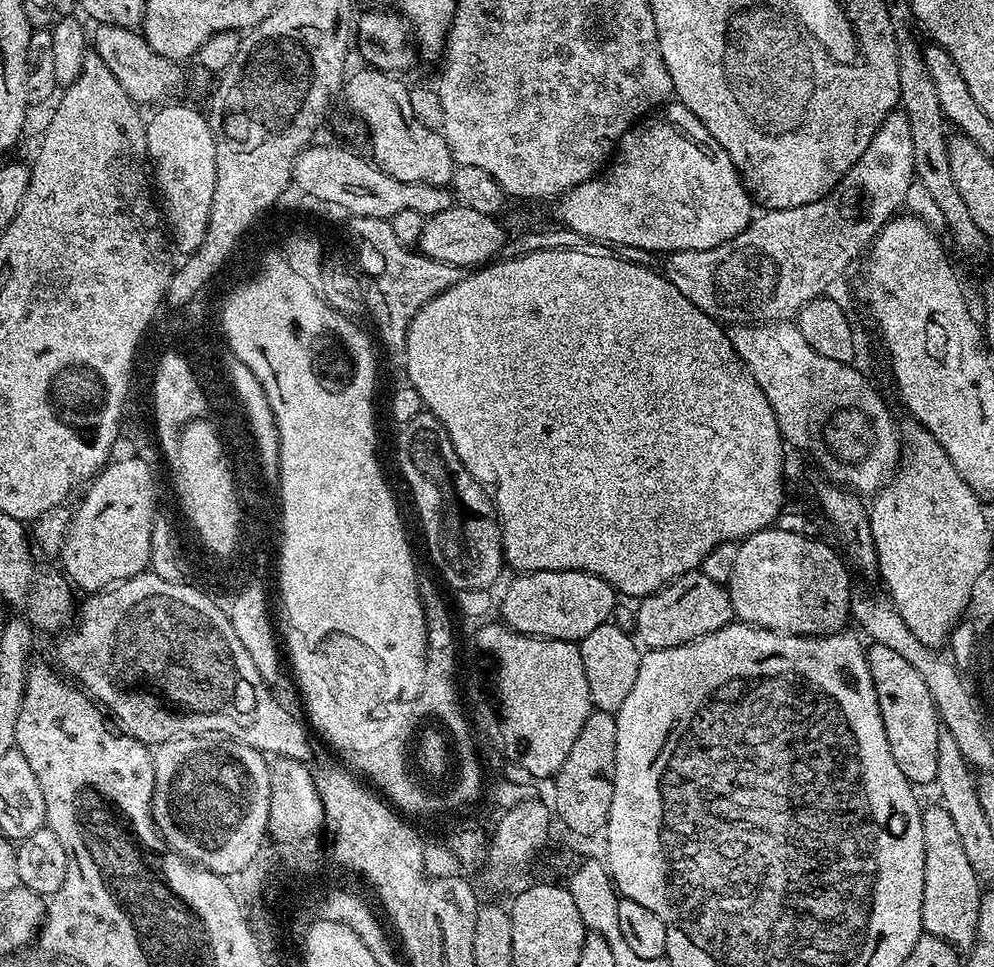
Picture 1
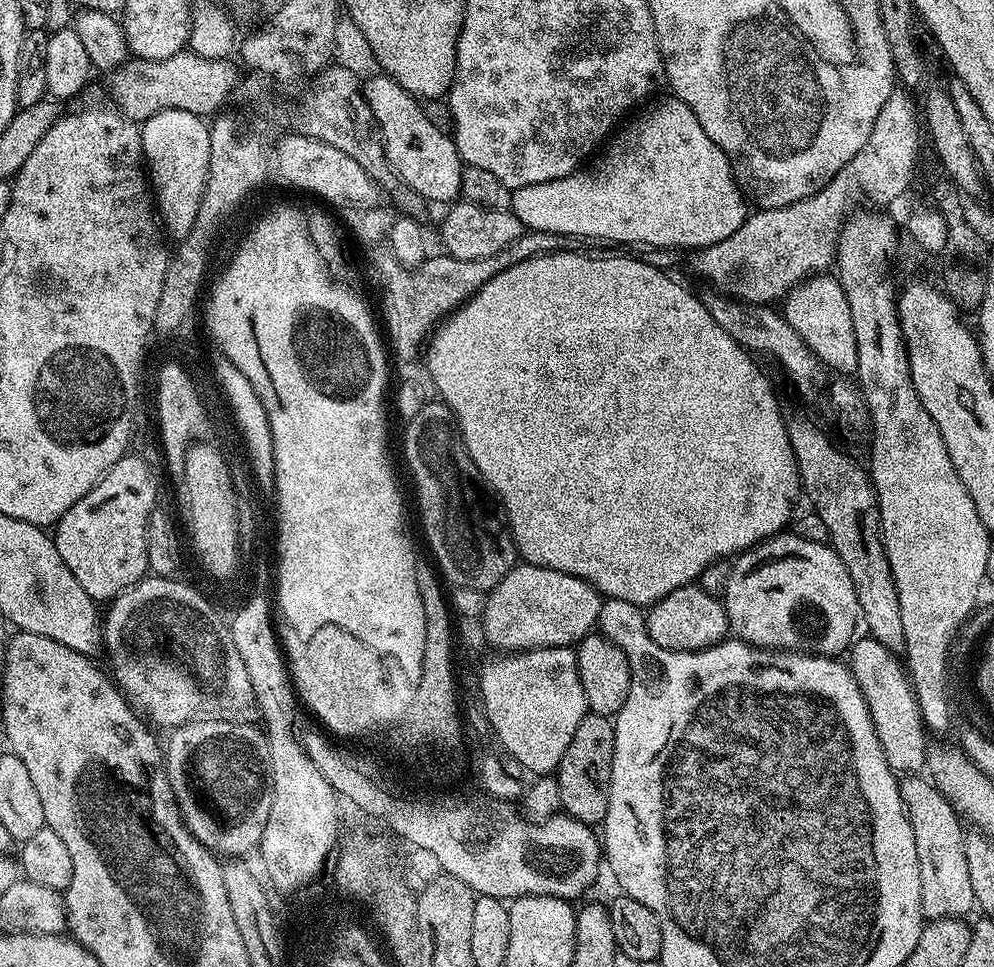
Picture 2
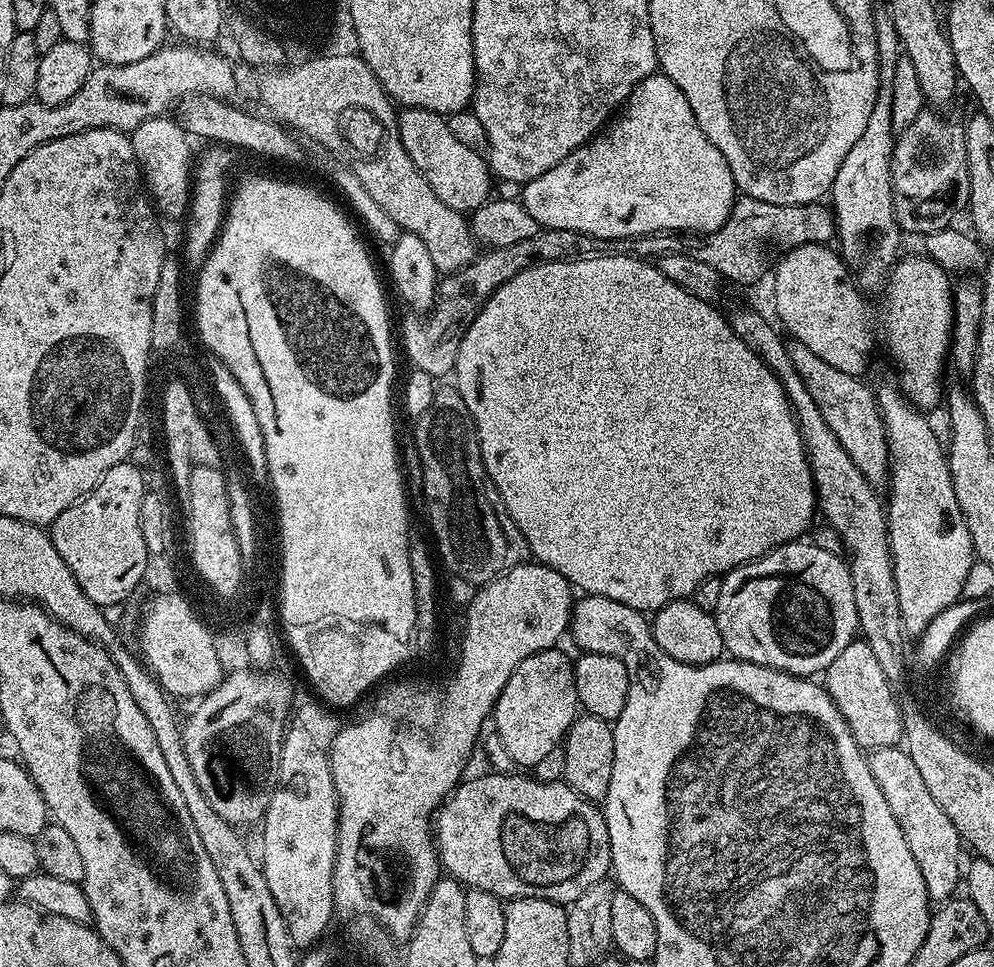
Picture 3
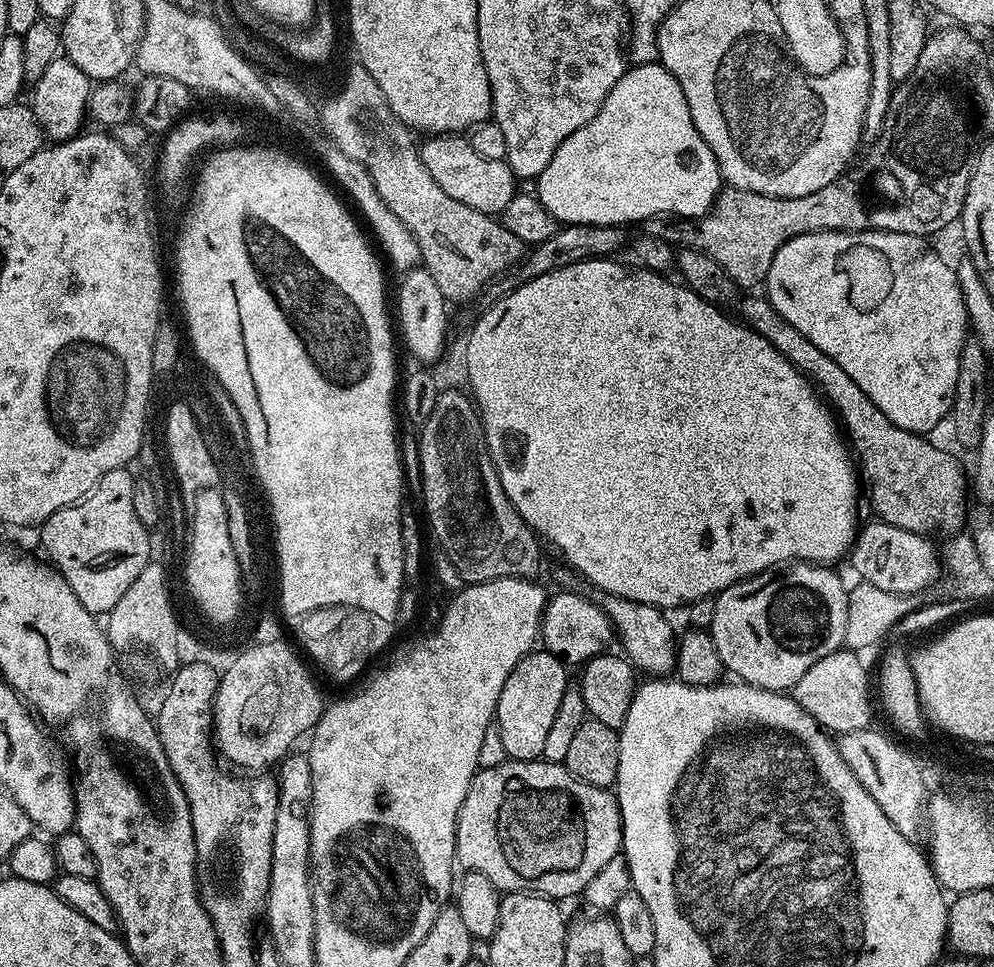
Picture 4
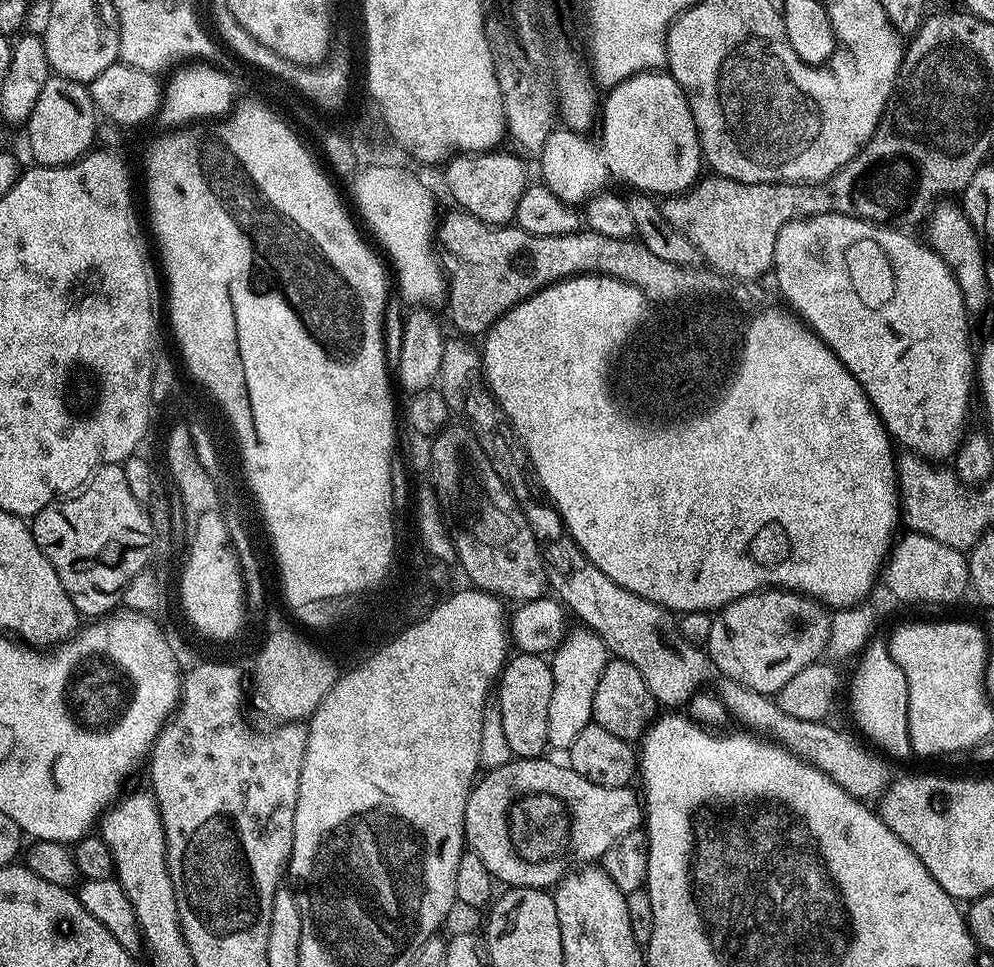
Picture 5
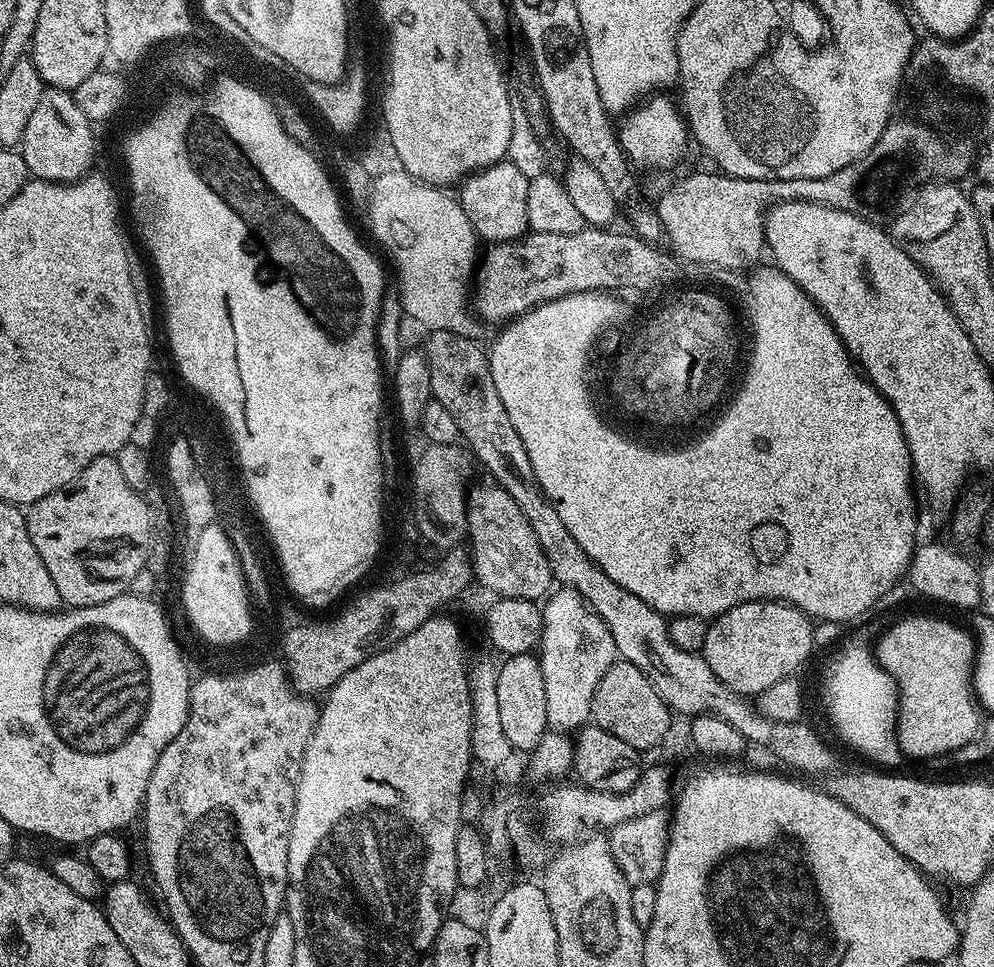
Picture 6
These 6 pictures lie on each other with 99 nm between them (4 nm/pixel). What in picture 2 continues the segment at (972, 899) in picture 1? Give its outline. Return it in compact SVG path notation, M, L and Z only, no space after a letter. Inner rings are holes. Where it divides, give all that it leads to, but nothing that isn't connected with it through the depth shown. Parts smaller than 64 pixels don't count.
M908 774L899 783L900 797L914 830L914 850L918 850L920 893L925 917L928 920L967 917L967 912L976 908L976 899L966 867L965 825L931 779L920 774Z

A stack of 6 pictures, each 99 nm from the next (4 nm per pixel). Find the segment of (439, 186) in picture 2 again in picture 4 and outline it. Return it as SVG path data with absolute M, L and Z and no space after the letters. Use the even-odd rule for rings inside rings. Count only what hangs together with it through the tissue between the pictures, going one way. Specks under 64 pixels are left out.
M432 134L425 140L428 141L421 143L418 151L426 170L430 170L430 178L434 178L434 182L438 182L438 186L442 186L450 198L458 198L462 206L470 206L470 210L495 217L503 214L508 203L517 196L518 178L513 174L507 159L482 157L460 134Z

